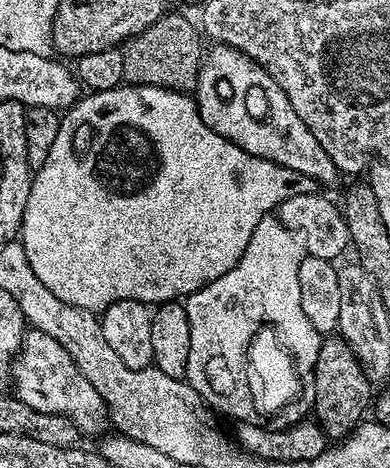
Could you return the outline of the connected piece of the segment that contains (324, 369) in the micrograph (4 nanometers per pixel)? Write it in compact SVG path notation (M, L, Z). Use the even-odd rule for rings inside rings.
M328 337L320 344L318 361L314 369L314 389L316 415L324 434L329 440L339 441L365 418L364 410L369 410L374 399L373 384L368 382L368 374L360 366L358 357L345 339Z

